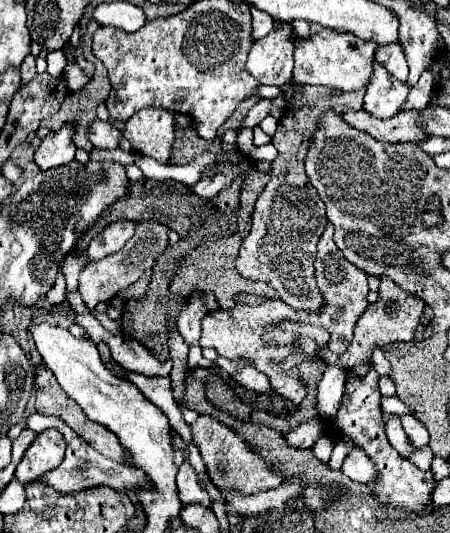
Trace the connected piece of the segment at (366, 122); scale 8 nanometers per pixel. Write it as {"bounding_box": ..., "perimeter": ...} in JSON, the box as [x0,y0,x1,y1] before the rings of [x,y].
{"bounding_box":[341,110,427,142],"perimeter":[[[357,110],[357,112],[345,112],[341,114],[341,118],[351,124],[357,130],[363,130],[367,134],[371,134],[375,140],[381,142],[419,142],[425,140],[427,134],[417,126],[417,110],[411,112],[401,112],[393,118],[387,120],[379,120],[371,114],[367,114],[365,110]]]}

